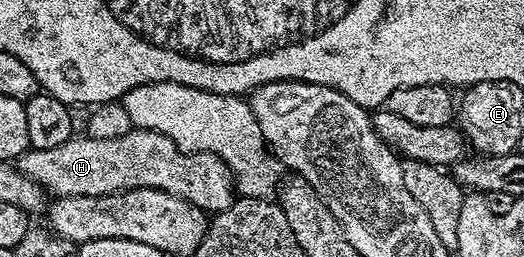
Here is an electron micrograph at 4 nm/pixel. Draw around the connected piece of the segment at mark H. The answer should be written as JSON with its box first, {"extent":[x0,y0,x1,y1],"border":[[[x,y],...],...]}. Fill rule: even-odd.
{"extent":[16,128,236,212],"border":[[[131,128],[126,135],[116,139],[75,136],[60,144],[60,148],[29,149],[16,159],[16,165],[25,178],[31,178],[47,195],[54,198],[104,196],[120,194],[123,190],[166,190],[207,212],[227,210],[236,200],[236,179],[224,160],[215,154],[186,154],[175,142],[168,140],[168,136],[155,130]]]}

